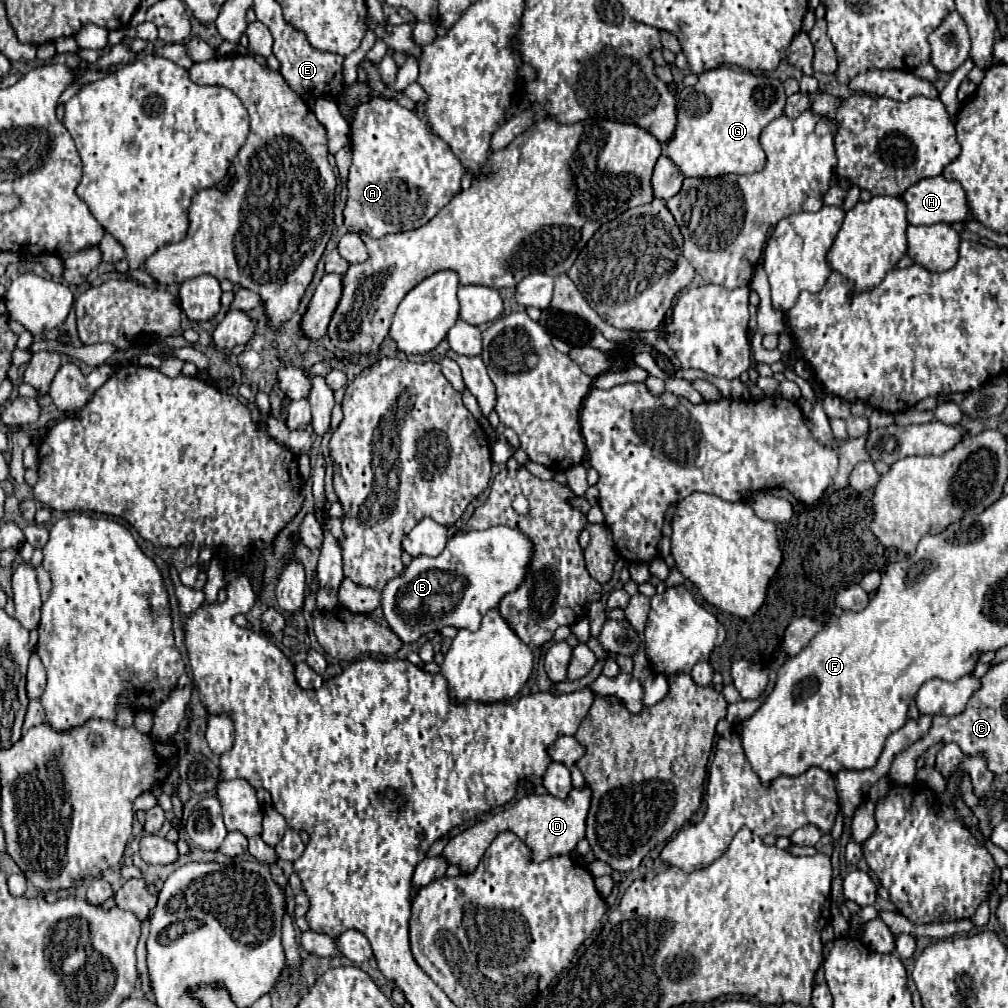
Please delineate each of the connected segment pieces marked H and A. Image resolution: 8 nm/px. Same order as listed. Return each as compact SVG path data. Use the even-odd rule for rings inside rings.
M944 175L938 177L930 177L930 179L922 179L916 185L908 187L906 193L902 195L902 199L908 205L908 221L912 225L934 225L934 223L968 223L972 221L972 209L966 201L966 193L962 189L962 185L958 181L946 179Z
M370 99L360 105L352 121L352 165L348 175L348 203L344 209L344 223L348 231L366 231L370 237L378 239L388 233L412 231L428 221L432 221L442 207L446 207L454 195L460 191L460 179L464 175L458 157L452 155L450 147L436 135L432 135L422 119L418 119L410 109L400 107L394 101Z

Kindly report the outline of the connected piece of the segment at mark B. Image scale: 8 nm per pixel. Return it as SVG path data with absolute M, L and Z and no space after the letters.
M490 527L484 531L466 531L454 535L446 549L438 557L414 557L412 563L406 567L402 577L396 577L388 581L384 593L382 593L382 609L384 617L390 623L390 629L404 641L412 643L420 635L426 635L430 631L440 631L444 625L452 625L456 629L480 629L480 621L486 611L494 609L500 599L512 591L516 591L524 577L528 575L528 565L532 563L532 541L520 533L520 529L512 527Z

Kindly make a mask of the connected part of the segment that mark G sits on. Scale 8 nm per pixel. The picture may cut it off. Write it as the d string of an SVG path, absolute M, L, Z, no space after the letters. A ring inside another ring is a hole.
M718 67L704 71L694 87L684 87L678 95L678 125L674 139L666 143L668 157L680 167L684 177L720 177L728 173L750 175L766 165L766 153L760 145L762 129L784 113L786 93L778 77L754 75L750 71L734 71L732 67Z

